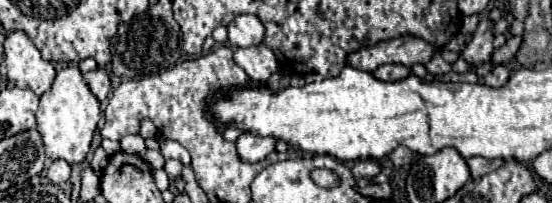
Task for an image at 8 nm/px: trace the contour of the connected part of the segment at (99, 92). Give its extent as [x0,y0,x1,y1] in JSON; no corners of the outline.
[83,69,111,101]

